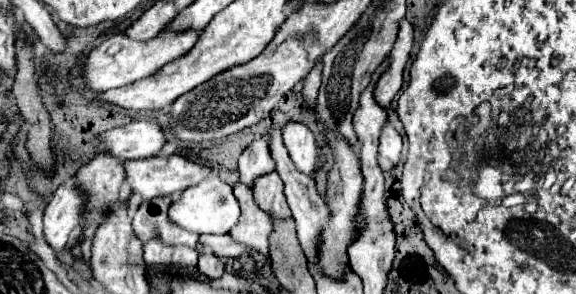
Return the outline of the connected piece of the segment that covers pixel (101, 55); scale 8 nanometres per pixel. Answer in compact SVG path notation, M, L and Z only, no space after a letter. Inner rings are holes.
M166 30L160 32L156 38L150 38L146 42L138 42L134 38L128 38L126 34L116 34L110 40L102 42L100 46L92 48L92 52L86 56L86 66L84 66L84 78L86 86L96 90L96 92L106 92L110 88L120 88L126 84L132 84L136 80L148 78L154 72L158 72L162 66L166 66L172 60L178 60L180 56L188 54L190 48L198 42L198 38L204 34L202 30Z

